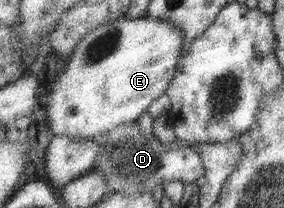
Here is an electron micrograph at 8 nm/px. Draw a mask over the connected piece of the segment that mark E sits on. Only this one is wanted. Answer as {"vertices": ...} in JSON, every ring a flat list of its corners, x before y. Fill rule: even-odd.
{"vertices":[[121,17,116,21,98,26,79,44,72,58,51,84,50,93,45,93,47,124,53,134,45,152,45,173,52,186,59,190,77,177,86,175,94,169,100,154,101,138,121,126,133,126,136,120,148,112,160,96,170,88,170,82,179,71,179,64,188,43,184,39,182,27,164,19]]}

